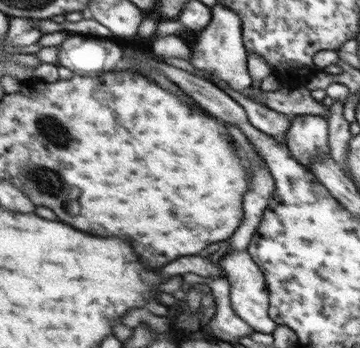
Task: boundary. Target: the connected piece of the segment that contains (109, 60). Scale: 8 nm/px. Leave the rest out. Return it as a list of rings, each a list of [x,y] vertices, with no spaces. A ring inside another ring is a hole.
[[[70,34],[57,45],[58,66],[70,69],[77,75],[99,75],[103,71],[113,71],[121,59],[121,47],[109,41],[89,41],[83,35]]]

